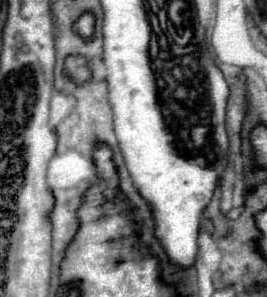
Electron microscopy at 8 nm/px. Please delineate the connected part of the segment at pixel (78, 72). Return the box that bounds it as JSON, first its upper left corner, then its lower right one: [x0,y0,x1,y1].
[64,57,90,81]

